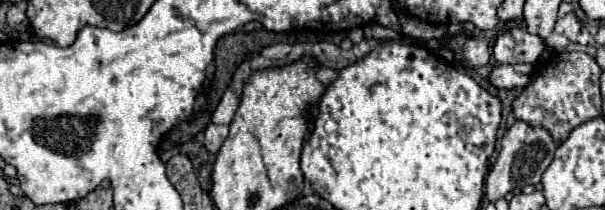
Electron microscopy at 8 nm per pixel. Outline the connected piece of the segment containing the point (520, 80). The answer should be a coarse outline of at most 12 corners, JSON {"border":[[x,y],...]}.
{"border":[[503,64],[491,70],[495,88],[523,88],[535,64]]}

